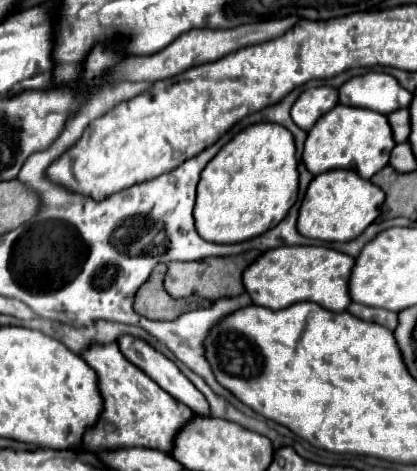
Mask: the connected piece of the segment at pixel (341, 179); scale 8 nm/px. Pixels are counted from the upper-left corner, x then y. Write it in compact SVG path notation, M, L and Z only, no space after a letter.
M352 170L324 172L320 176L314 176L308 186L306 198L300 206L298 232L306 238L322 242L350 242L358 238L378 218L384 200L386 196L378 186L356 176L356 172Z

